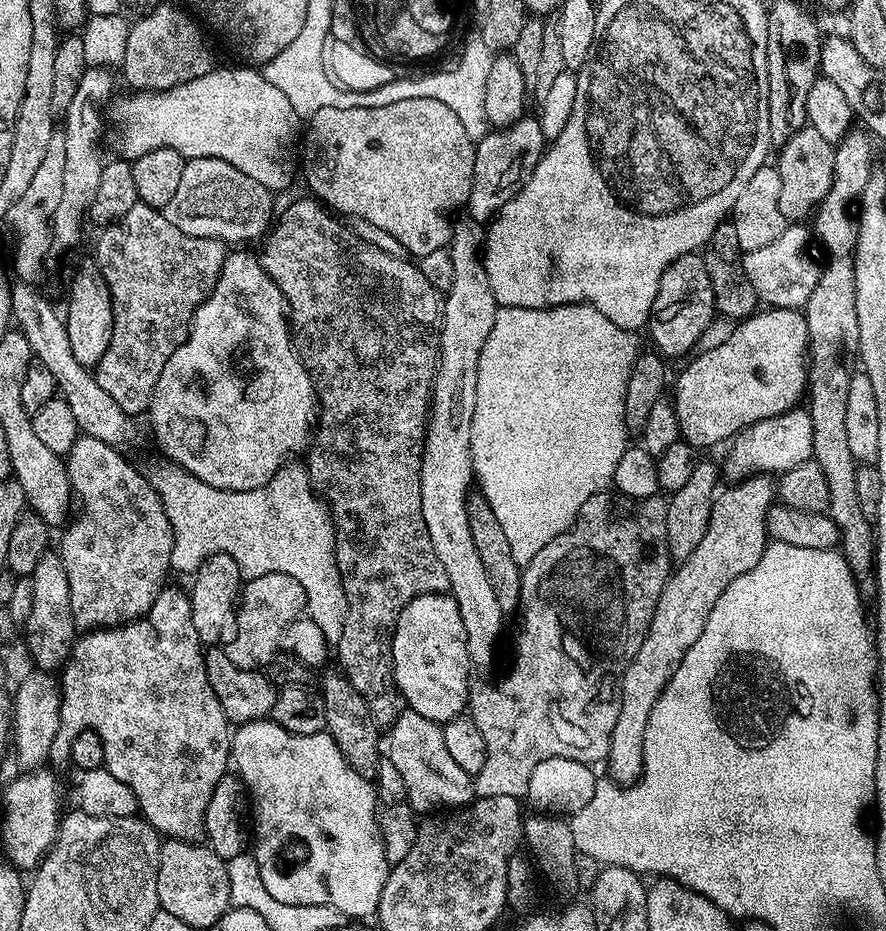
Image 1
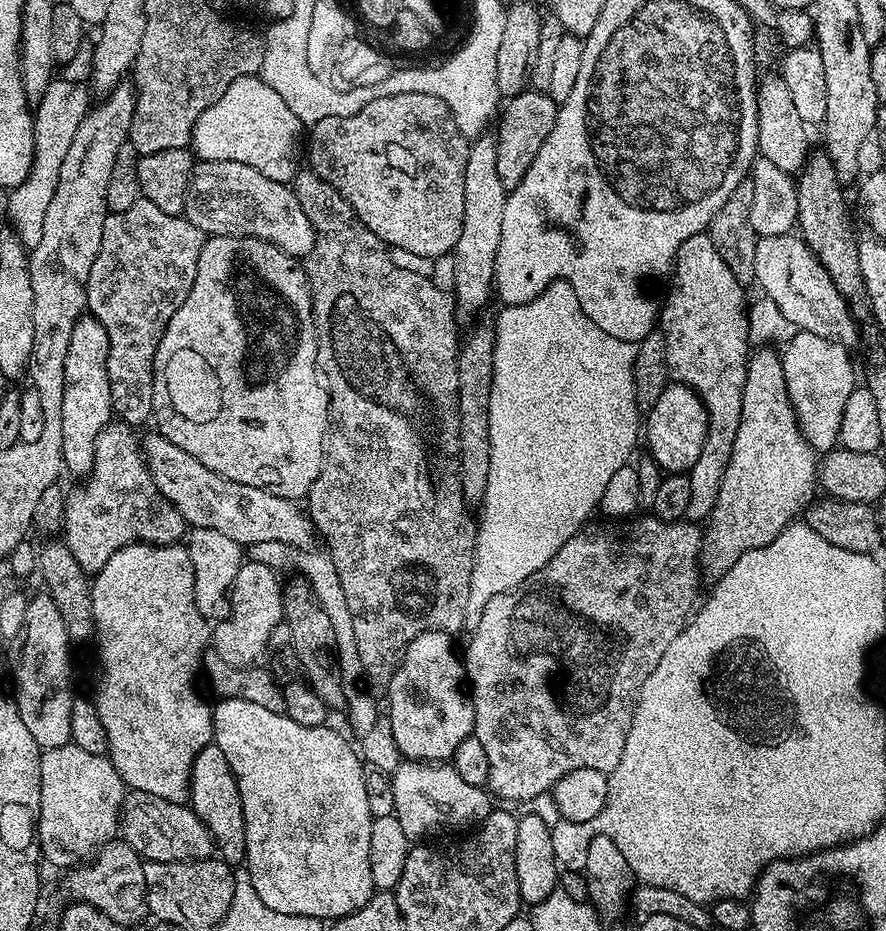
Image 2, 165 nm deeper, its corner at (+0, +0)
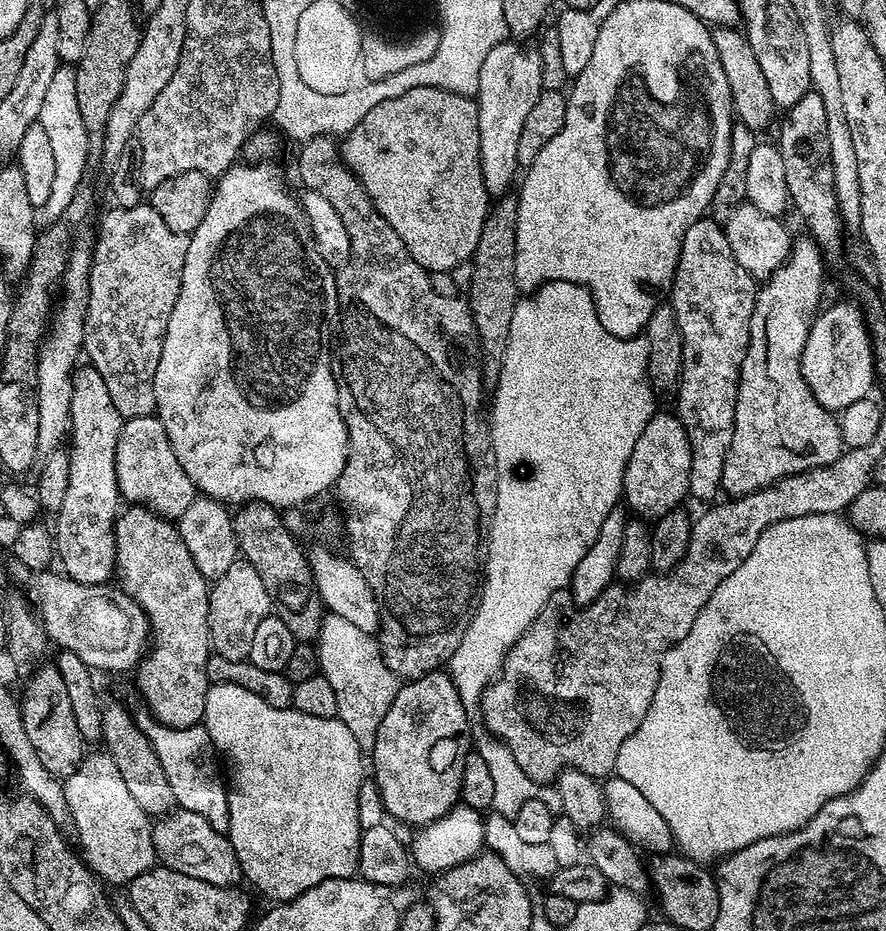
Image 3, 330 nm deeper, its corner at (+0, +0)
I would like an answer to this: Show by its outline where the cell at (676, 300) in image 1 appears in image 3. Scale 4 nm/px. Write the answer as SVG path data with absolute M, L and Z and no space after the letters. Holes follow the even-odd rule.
M701 218L686 230L676 277L672 280L670 303L682 334L682 374L680 389L674 397L674 412L680 417L690 442L688 496L691 499L712 502L722 492L722 466L730 442L734 442L734 410L757 291L757 281L738 266L719 222Z

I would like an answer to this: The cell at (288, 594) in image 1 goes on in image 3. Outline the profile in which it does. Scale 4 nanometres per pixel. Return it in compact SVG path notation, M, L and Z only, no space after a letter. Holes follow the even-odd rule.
M237 559L234 566L230 566L230 570L226 570L226 574L222 574L222 578L211 581L210 591L208 593L208 625L210 626L210 638L212 639L212 652L222 658L230 658L230 662L238 662L239 660L248 659L250 654L250 645L254 643L254 634L258 630L258 625L262 623L262 618L266 618L273 611L272 599L270 594L266 594L266 586L262 583L262 577L258 574L258 570L254 570L254 566L247 560Z

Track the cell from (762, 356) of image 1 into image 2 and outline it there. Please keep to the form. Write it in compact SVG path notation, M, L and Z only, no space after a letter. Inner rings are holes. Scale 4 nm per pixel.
M669 383L668 388L662 390L662 398L658 398L658 402L654 402L646 414L647 451L665 474L686 474L694 462L698 462L698 454L702 454L702 442L706 442L707 429L708 411L698 394L685 384Z

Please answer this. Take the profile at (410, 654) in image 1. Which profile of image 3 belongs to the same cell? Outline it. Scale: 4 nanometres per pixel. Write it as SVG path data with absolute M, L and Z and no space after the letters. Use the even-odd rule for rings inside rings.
M437 670L431 672L417 680L407 681L407 683L400 688L394 698L394 702L390 706L390 710L386 710L386 718L382 718L382 726L378 726L378 738L374 742L374 750L370 753L370 772L375 779L378 790L382 794L384 811L391 819L393 816L394 819L401 820L404 824L423 826L434 822L438 818L442 818L451 808L456 807L460 800L462 770L466 766L466 758L474 744L474 733L472 734L472 728L468 725L468 718L470 718L470 712L464 708L462 698L459 697L458 690L455 689L454 682L451 680L447 671Z

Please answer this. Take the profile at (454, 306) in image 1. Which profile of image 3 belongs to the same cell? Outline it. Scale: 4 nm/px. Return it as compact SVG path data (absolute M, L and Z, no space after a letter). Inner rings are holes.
M505 42L494 46L482 62L478 90L474 97L478 106L478 136L482 182L486 182L489 197L499 198L517 183L521 166L518 162L518 142L521 141L526 118L533 109L544 87L542 62L535 47L527 48L524 42Z

